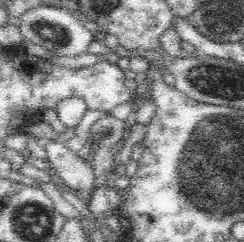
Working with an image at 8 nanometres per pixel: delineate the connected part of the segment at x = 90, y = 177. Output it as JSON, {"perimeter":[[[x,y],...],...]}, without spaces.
{"perimeter":[[[66,139],[43,140],[47,161],[50,162],[52,173],[60,177],[69,191],[88,191],[93,189],[95,171],[90,157],[81,159],[72,152]]]}

